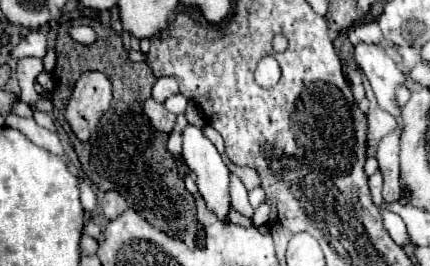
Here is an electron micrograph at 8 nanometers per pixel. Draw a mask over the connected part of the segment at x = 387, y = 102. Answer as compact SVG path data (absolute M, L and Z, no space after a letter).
M359 41L355 45L355 61L367 75L367 79L377 95L379 107L389 111L391 115L399 117L401 109L395 101L395 89L397 89L397 85L405 83L407 75L403 71L399 71L399 67L387 55L387 51L375 43Z

